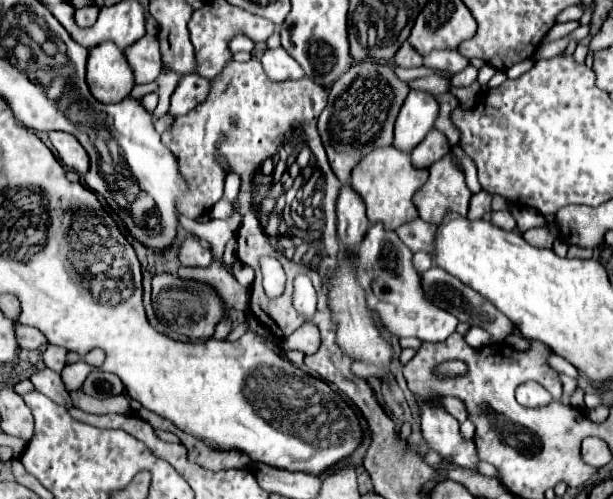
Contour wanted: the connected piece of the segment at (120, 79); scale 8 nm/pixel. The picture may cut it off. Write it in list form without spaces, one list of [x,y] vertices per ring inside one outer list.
[[[103,42],[89,50],[87,84],[91,94],[103,104],[117,104],[129,96],[133,74],[123,52],[113,42]]]

